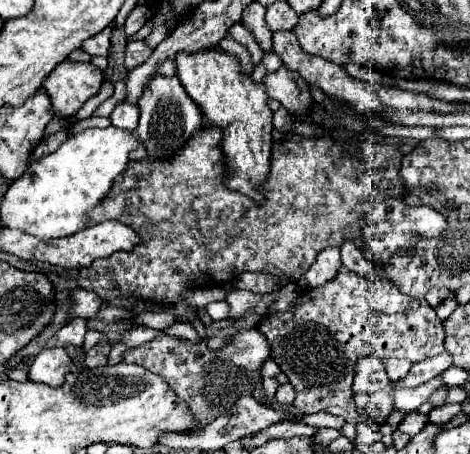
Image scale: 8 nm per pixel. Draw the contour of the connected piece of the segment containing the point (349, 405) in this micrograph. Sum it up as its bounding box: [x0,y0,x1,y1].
[258,266,444,424]

